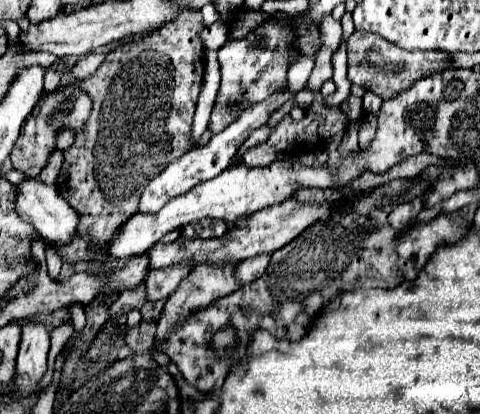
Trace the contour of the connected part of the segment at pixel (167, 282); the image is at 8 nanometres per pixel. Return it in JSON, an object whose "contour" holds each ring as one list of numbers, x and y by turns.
{"contour":[[183,263,183,265,173,265,167,269,157,269,157,273,149,275,147,285,147,299,157,301,157,299,167,299,179,285,179,281,191,271,191,263]]}

